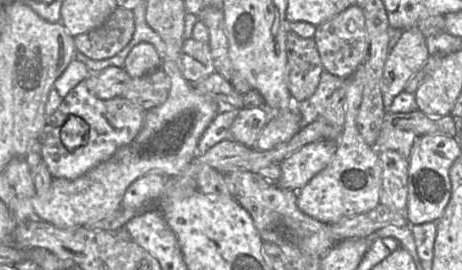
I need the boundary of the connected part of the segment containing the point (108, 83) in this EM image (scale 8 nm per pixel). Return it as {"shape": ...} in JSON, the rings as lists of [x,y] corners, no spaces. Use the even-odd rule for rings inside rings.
{"shape":[[[109,66],[100,72],[94,72],[87,79],[89,90],[99,99],[109,100],[122,96],[131,77],[124,68]]]}

